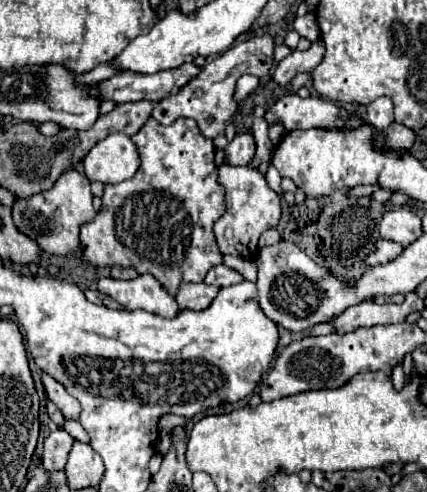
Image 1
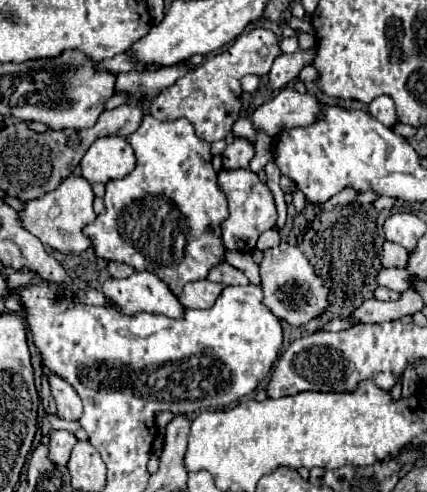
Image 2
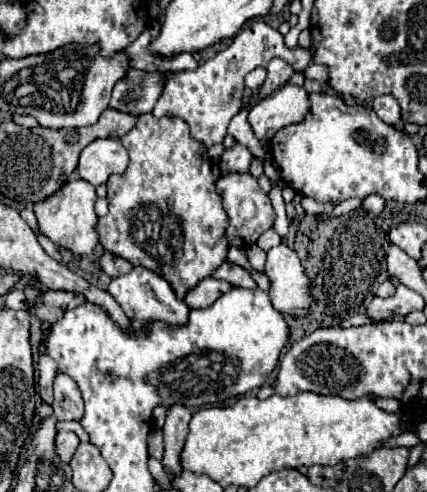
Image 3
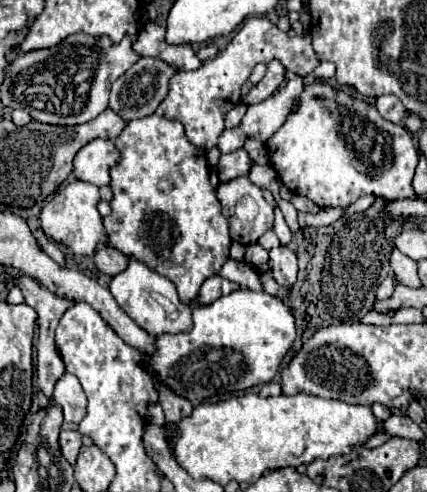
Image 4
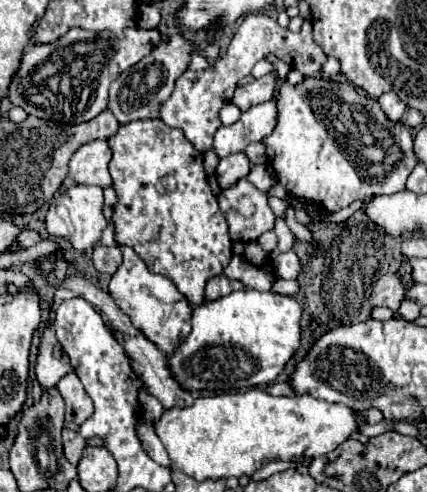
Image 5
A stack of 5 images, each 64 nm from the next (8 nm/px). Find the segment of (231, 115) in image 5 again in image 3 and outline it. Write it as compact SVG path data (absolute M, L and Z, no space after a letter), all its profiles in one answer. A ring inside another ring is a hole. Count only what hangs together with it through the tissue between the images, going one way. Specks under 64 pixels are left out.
M242 108L242 110L230 120L230 124L228 124L228 134L234 136L236 142L244 144L244 146L252 152L254 158L264 160L264 148L262 148L260 140L254 136L254 132L252 132L248 120L246 120L246 108Z

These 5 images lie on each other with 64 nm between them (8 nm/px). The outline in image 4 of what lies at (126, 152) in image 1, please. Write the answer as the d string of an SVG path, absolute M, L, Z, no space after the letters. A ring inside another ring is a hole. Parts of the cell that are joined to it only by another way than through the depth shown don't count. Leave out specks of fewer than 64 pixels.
M92 140L74 158L74 176L94 186L106 186L108 170L118 162L118 150L112 140Z

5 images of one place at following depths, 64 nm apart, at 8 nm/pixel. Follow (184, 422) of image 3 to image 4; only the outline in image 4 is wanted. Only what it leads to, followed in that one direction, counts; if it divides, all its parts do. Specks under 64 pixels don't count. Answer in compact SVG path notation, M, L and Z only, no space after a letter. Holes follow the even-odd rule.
M156 382L156 392L160 392L158 402L162 404L168 422L180 422L182 416L188 416L192 412L192 402L188 398L176 396L170 388L164 388L164 384Z

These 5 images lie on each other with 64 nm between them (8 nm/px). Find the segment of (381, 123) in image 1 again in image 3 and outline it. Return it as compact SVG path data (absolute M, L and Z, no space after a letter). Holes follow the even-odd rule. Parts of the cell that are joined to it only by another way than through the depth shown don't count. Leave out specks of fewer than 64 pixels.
M378 96L372 102L372 108L378 114L378 118L384 120L386 124L400 126L400 122L402 122L402 118L400 118L400 104L398 104L398 100L394 96Z

